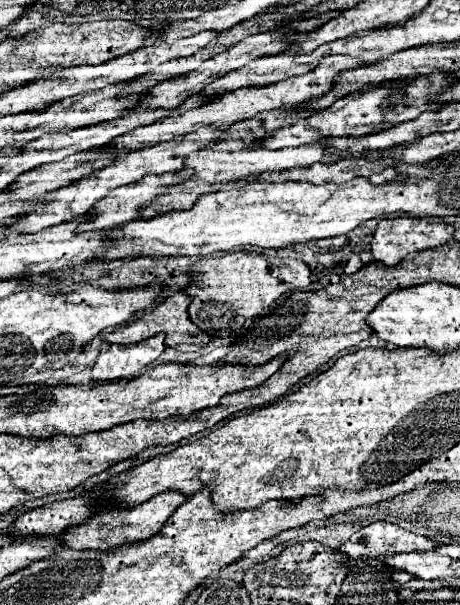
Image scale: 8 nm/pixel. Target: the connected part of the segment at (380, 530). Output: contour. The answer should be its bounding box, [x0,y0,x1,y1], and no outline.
[338,522,440,558]

